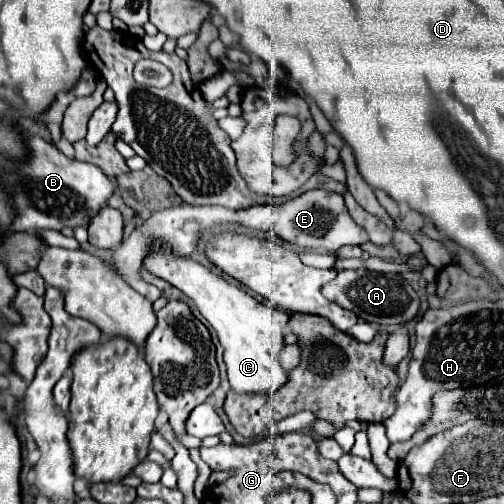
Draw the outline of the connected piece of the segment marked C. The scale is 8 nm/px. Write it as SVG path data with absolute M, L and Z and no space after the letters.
M156 244L146 254L142 268L166 280L168 284L184 292L188 298L192 298L200 314L212 324L224 348L228 380L234 392L272 394L286 382L288 374L282 370L280 360L278 360L278 354L284 346L284 328L288 322L286 312L264 306L262 302L252 298L248 292L244 292L240 286L224 280L222 276L214 274L210 268L202 266L200 262L194 262L186 256L176 256L170 248L162 244Z

